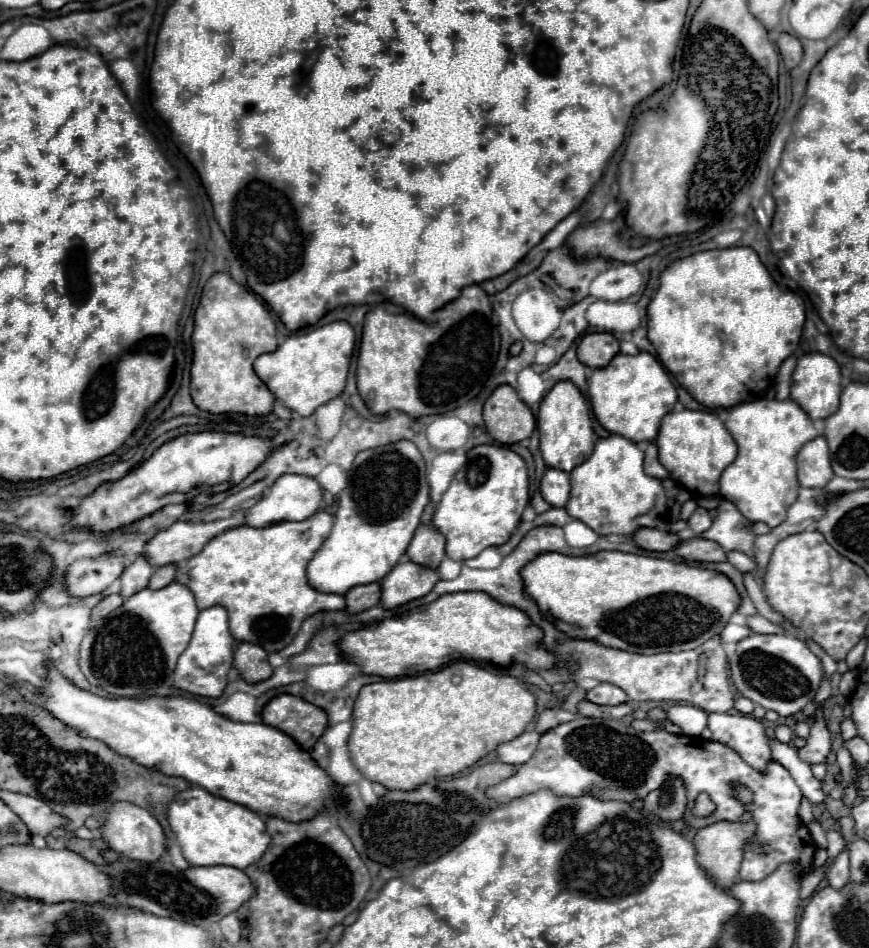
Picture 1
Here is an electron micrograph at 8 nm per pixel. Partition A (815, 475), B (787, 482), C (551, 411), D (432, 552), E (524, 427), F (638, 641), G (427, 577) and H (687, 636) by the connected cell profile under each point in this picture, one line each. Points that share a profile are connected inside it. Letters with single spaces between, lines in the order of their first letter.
A
B
C
D
E
F H
G

